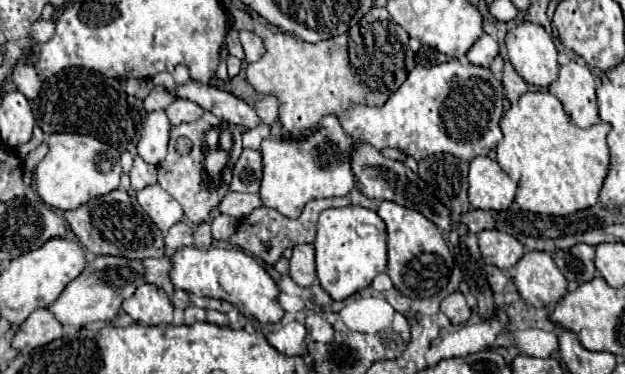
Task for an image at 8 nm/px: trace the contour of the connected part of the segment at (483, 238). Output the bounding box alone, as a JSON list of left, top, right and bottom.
[478,230,524,270]

